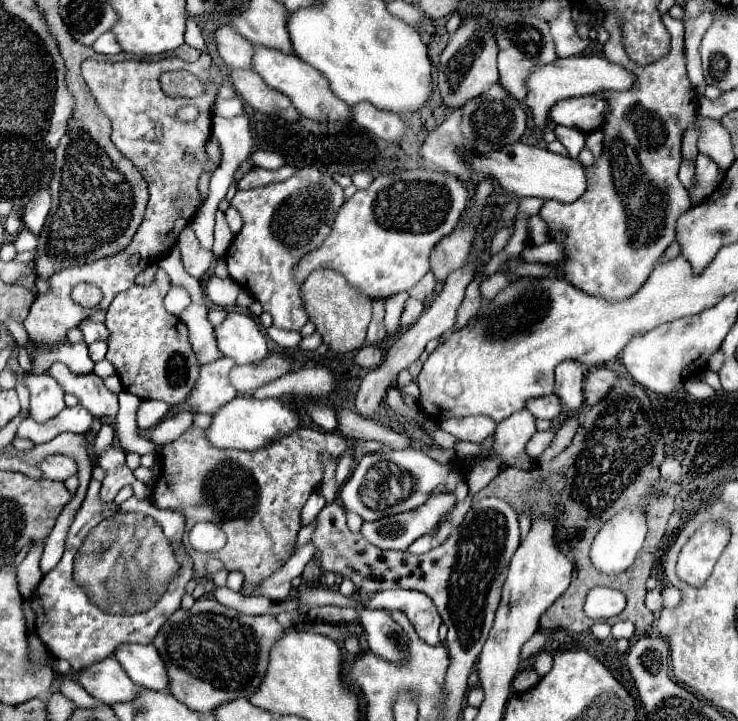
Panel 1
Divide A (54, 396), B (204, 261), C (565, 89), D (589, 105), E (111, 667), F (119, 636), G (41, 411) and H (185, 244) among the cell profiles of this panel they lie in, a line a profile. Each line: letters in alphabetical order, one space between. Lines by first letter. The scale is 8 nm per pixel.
A G
B H
C
D
E
F

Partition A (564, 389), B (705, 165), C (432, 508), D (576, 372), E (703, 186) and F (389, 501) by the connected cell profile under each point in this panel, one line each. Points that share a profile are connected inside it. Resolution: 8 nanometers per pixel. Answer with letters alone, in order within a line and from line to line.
A D
B E
C
F

